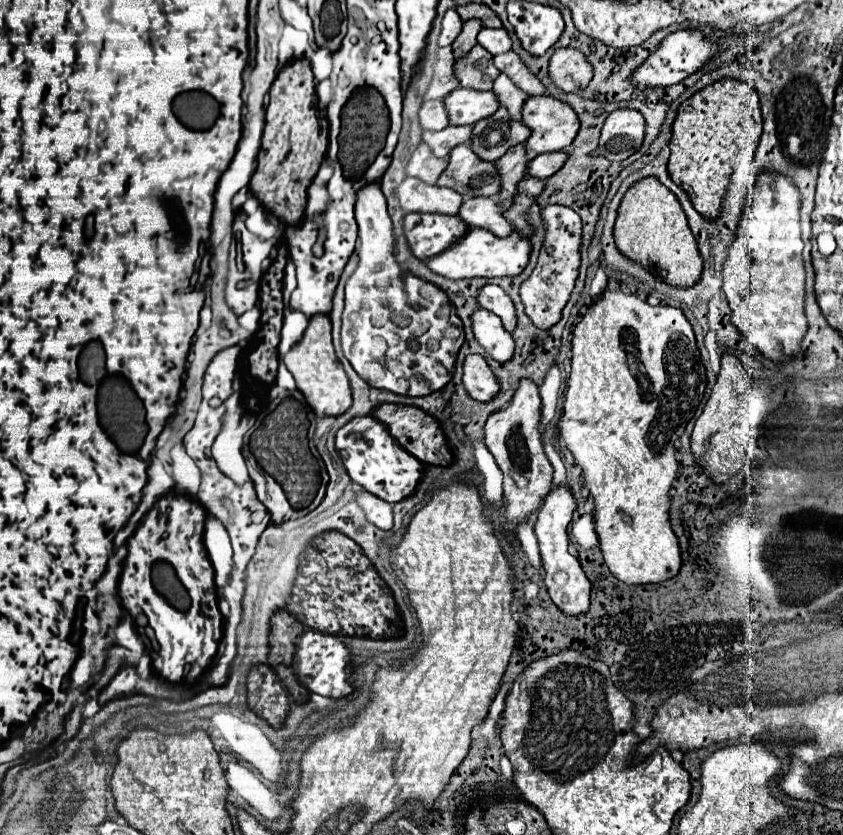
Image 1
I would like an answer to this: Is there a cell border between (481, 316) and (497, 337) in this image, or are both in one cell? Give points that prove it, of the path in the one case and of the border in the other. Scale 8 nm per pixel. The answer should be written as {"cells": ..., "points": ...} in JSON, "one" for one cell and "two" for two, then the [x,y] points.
{"cells":"one","points":[[487,327]]}

